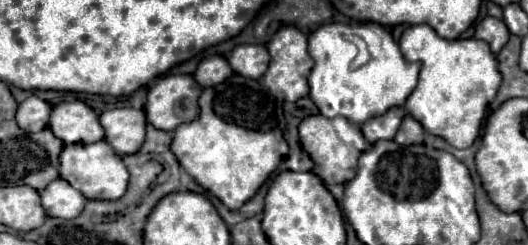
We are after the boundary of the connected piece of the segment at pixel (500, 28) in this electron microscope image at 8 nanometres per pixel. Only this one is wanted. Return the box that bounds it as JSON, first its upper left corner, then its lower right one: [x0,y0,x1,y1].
[475,17,509,53]

